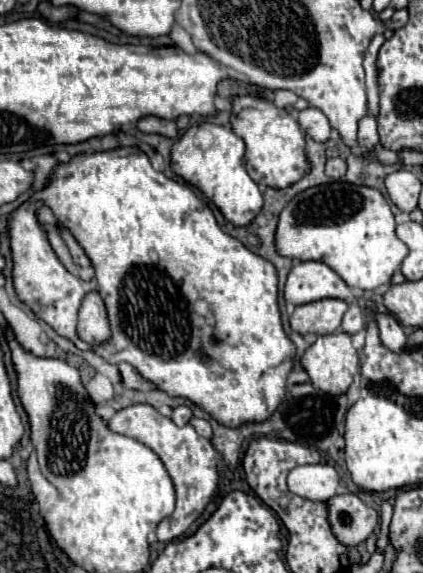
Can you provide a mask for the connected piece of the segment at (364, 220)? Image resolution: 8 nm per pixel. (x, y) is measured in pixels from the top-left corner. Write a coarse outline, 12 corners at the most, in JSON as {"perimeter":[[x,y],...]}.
{"perimeter":[[341,181],[281,211],[281,255],[361,291],[407,255],[379,189]]}

